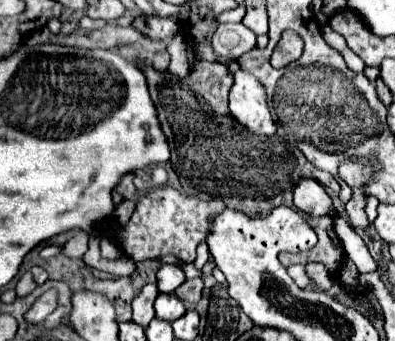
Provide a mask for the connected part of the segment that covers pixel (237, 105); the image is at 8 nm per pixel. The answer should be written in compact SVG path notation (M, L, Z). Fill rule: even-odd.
M248 71L234 73L228 111L240 125L250 129L252 133L266 137L276 133L276 125L266 103L266 91L262 83L258 83L258 79Z

